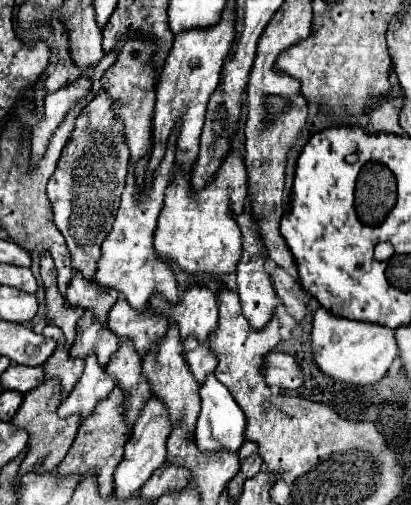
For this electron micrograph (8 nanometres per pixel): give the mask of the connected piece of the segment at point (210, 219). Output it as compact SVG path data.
M231 151L229 157L225 157L225 165L221 165L221 177L201 193L201 201L193 201L189 197L189 177L181 177L181 181L171 181L165 193L165 207L159 215L157 229L155 229L155 253L171 263L177 263L185 273L189 275L209 275L209 277L223 277L229 273L235 273L237 263L241 259L241 231L239 225L233 221L233 213L241 213L243 203L247 197L247 171L243 165L243 159L239 153Z

